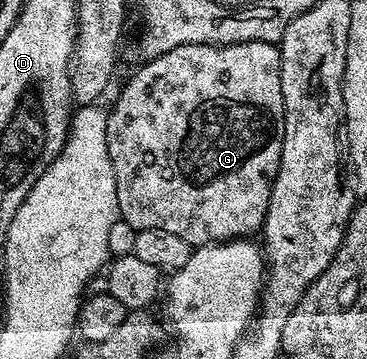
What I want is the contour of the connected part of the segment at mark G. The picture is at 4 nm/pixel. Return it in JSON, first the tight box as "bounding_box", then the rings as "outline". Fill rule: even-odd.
{"bounding_box":[105,42,283,248],"outline":[[[238,42],[228,46],[185,44],[144,63],[144,66],[124,84],[123,91],[116,96],[115,103],[107,110],[105,133],[109,144],[109,160],[113,164],[117,184],[120,219],[124,223],[127,221],[135,232],[145,228],[161,228],[161,232],[173,232],[173,236],[181,236],[181,240],[188,242],[192,248],[258,235],[262,231],[269,208],[269,196],[273,192],[273,180],[277,176],[283,147],[283,97],[278,45],[273,42]]]}

